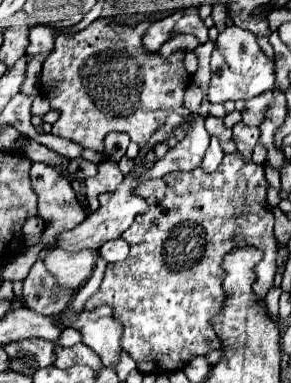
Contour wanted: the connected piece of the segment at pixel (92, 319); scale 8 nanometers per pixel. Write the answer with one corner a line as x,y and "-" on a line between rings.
69,307
59,315
59,321
65,327
79,325
79,331
83,335
83,343
91,347
105,367
115,367
121,359
121,335
123,327
119,321
113,319
109,307
99,307
93,311
73,313

